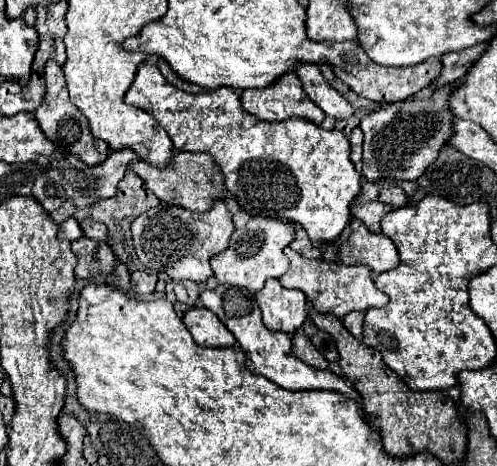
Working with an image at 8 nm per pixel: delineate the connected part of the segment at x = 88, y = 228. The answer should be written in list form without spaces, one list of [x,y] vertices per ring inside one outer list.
[[[86,218],[86,220],[80,222],[80,228],[82,228],[82,232],[84,232],[86,238],[106,242],[106,232],[108,232],[108,230],[106,230],[104,224],[98,224],[98,222],[94,222],[92,218]]]

